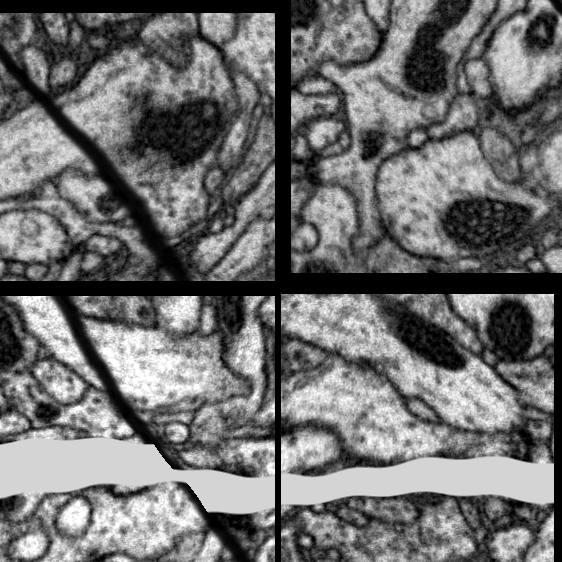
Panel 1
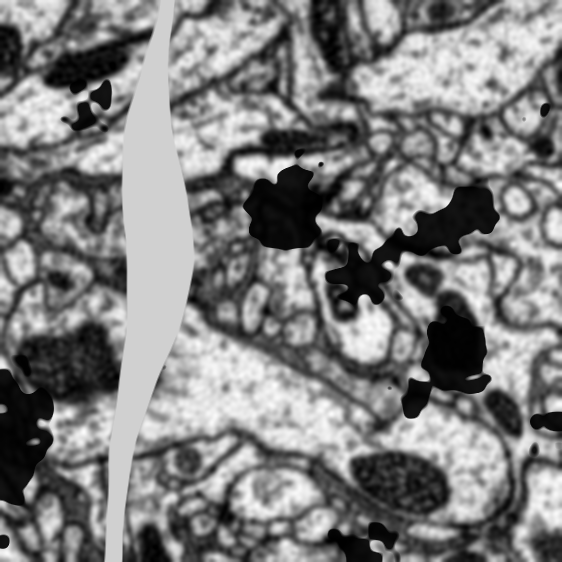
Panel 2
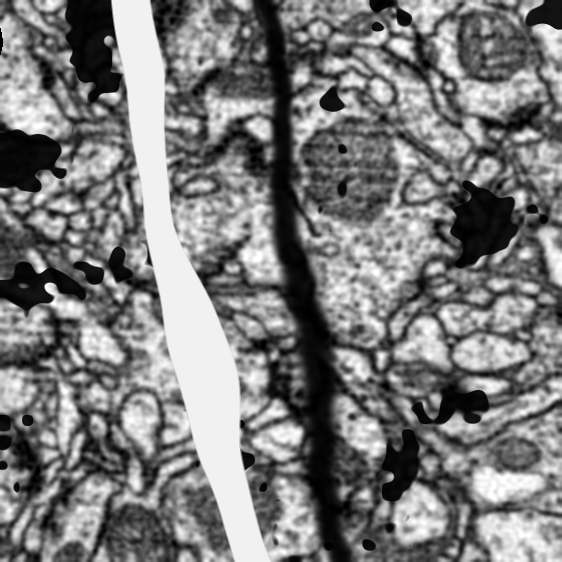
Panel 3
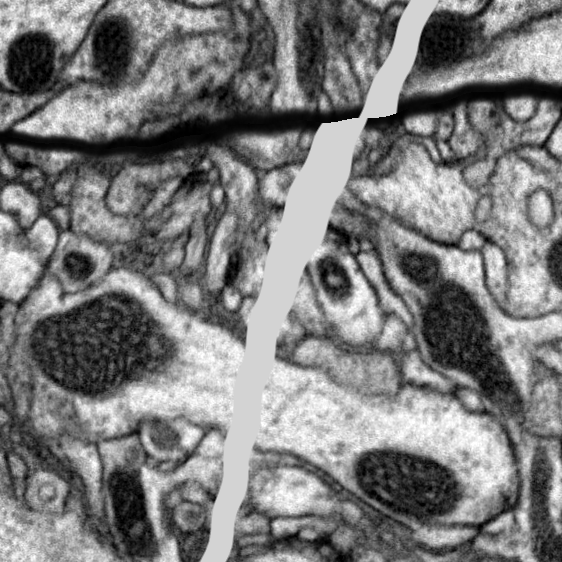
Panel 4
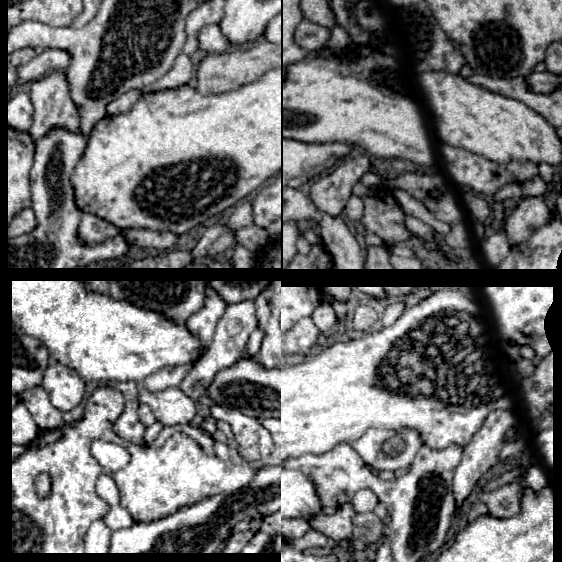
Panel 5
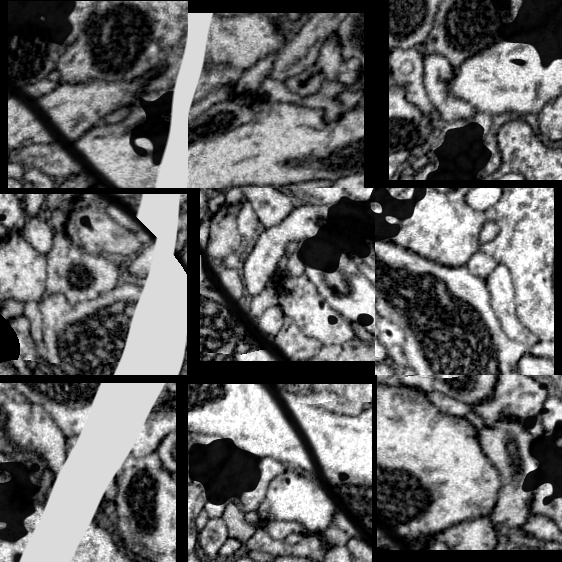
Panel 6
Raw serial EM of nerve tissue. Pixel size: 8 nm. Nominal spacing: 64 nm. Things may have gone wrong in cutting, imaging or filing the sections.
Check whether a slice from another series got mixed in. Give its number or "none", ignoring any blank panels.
3

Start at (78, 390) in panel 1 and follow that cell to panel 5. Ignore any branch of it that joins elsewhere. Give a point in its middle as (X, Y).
(65, 386)

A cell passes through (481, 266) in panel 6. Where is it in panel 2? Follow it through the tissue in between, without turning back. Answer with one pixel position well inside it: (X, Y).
(476, 251)

